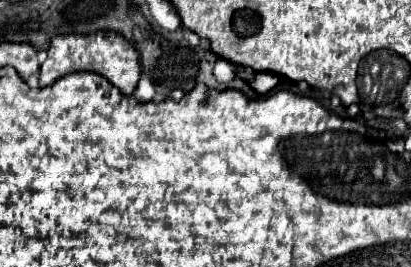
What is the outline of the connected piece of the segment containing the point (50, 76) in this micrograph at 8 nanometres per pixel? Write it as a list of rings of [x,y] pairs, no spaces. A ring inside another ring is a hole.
[[[99,31],[99,33],[87,33],[87,35],[79,35],[79,33],[55,35],[51,39],[47,59],[39,71],[39,87],[47,87],[55,83],[59,77],[75,71],[99,73],[107,77],[121,93],[131,95],[141,75],[141,55],[131,41],[127,41],[121,33],[115,33],[115,31]]]

